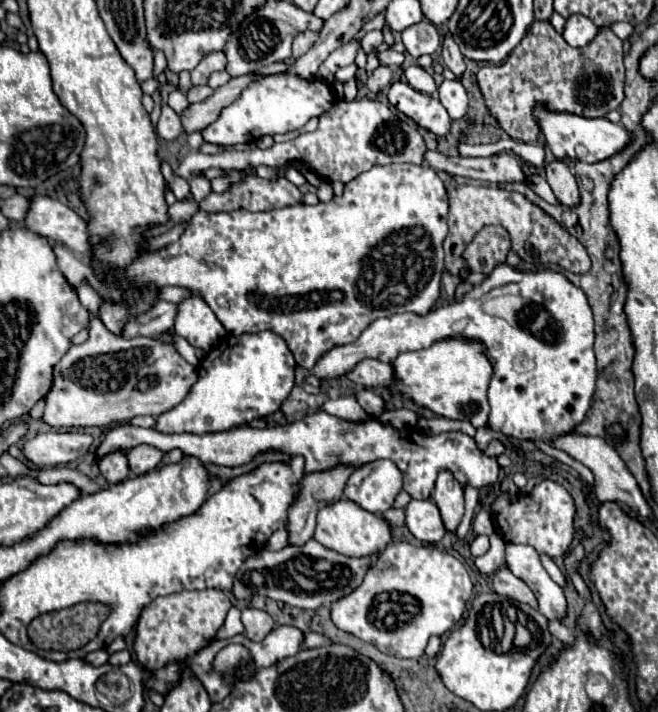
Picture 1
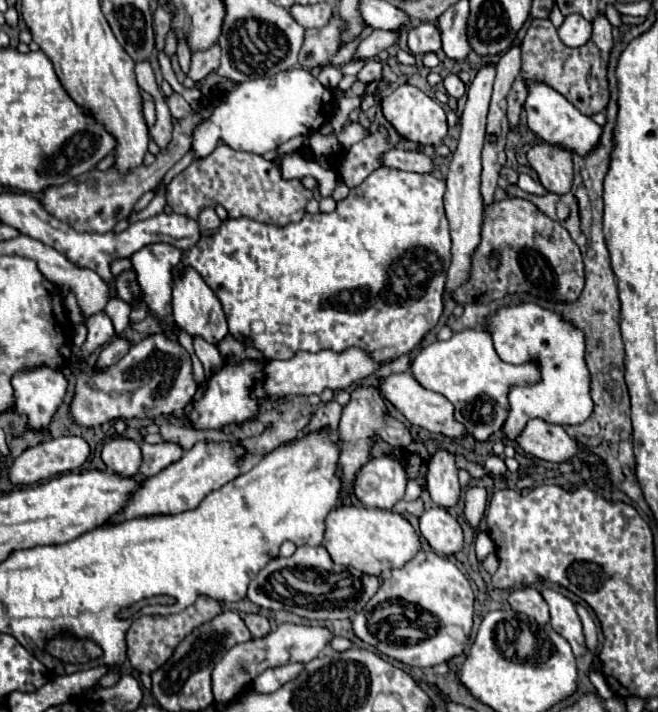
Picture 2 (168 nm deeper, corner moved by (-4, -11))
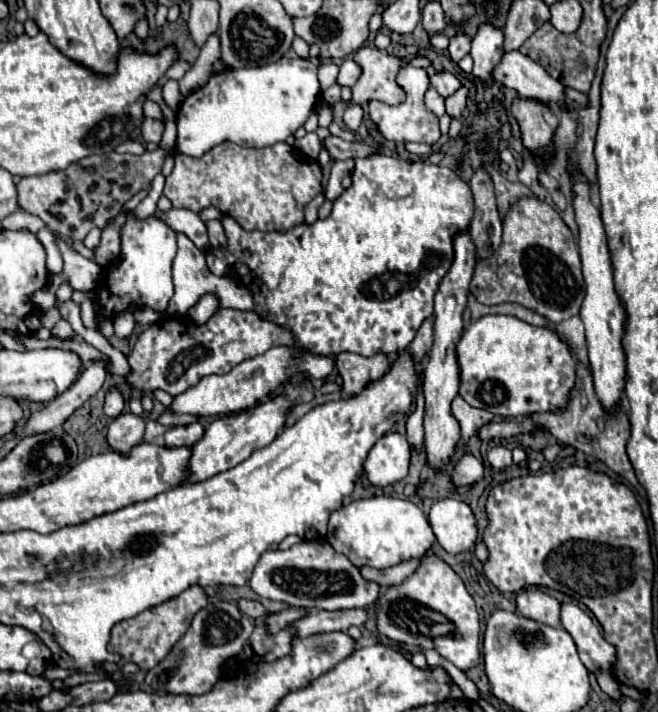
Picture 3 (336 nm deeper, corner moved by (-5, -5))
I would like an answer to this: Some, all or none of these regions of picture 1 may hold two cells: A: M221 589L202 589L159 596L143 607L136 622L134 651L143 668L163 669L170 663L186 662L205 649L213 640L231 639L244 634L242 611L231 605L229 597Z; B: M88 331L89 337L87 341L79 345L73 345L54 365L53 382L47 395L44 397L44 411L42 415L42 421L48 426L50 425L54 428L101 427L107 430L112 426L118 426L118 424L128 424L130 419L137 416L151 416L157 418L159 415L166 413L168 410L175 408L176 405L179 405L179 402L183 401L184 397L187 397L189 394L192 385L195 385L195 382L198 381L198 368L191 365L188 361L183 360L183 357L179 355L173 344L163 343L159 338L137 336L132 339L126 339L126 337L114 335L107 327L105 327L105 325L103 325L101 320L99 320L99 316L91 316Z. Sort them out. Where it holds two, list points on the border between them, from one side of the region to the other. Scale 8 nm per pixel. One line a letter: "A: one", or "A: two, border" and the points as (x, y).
A: two, border (232, 606), (215, 635), (216, 639)
B: one

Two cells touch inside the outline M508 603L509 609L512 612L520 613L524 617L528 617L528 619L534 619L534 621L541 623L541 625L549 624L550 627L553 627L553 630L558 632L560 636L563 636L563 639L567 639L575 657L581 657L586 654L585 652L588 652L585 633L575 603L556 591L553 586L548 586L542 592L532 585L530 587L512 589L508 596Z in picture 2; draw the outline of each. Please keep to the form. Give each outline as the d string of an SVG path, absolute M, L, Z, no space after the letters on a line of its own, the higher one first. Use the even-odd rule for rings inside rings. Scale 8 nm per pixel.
M532 585L512 589L508 596L508 603L509 609L514 613L520 613L528 619L534 619L541 625L550 623L549 605L544 600L541 592Z
M553 586L542 590L541 595L547 601L550 610L550 627L567 639L573 655L581 657L588 652L585 633L575 603L556 591Z

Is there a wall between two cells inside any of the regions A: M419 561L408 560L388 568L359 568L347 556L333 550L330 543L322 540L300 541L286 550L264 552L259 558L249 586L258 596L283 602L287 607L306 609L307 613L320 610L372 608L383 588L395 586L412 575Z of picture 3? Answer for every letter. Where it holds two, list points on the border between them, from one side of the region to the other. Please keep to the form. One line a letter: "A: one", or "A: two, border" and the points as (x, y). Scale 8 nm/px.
A: two, border (359, 568), (364, 578), (375, 581), (382, 588)

